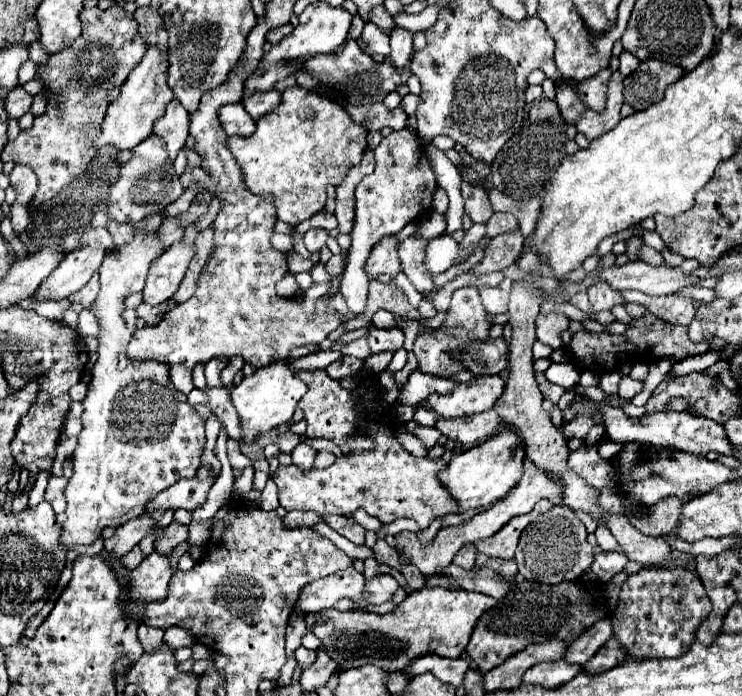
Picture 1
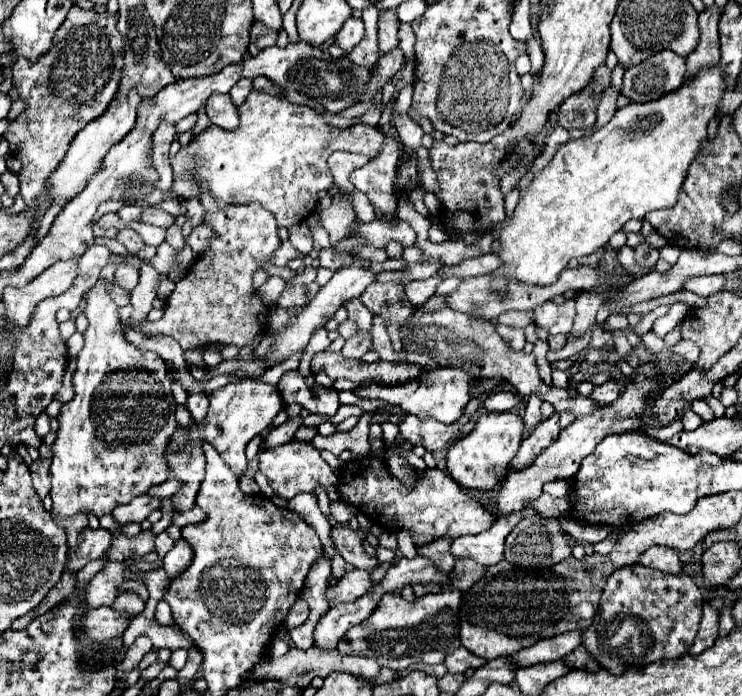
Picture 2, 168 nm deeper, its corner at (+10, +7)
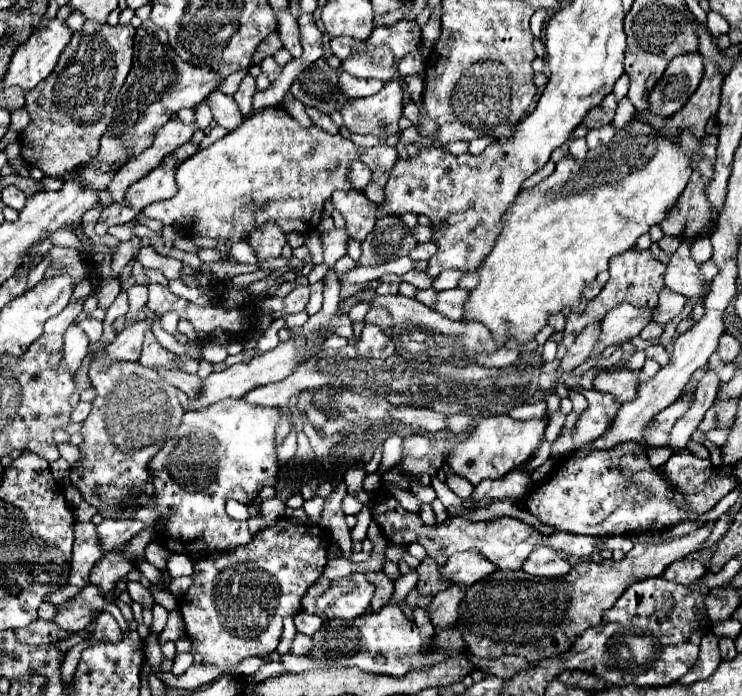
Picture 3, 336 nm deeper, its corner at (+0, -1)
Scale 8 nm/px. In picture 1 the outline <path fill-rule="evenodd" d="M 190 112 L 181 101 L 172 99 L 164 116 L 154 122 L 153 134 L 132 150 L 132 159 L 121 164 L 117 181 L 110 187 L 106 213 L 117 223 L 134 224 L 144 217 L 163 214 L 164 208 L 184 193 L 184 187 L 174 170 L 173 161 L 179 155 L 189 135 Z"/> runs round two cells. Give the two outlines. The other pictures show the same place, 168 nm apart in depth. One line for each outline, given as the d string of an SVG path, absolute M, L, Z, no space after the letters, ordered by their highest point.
M172 99L168 103L164 116L154 122L153 135L165 142L169 162L175 161L189 135L190 112L181 101Z
M152 134L131 150L134 154L132 159L121 164L117 181L110 187L107 197L106 213L117 223L134 224L144 217L163 214L164 208L180 198L185 190L173 163L169 162L165 142L160 137Z

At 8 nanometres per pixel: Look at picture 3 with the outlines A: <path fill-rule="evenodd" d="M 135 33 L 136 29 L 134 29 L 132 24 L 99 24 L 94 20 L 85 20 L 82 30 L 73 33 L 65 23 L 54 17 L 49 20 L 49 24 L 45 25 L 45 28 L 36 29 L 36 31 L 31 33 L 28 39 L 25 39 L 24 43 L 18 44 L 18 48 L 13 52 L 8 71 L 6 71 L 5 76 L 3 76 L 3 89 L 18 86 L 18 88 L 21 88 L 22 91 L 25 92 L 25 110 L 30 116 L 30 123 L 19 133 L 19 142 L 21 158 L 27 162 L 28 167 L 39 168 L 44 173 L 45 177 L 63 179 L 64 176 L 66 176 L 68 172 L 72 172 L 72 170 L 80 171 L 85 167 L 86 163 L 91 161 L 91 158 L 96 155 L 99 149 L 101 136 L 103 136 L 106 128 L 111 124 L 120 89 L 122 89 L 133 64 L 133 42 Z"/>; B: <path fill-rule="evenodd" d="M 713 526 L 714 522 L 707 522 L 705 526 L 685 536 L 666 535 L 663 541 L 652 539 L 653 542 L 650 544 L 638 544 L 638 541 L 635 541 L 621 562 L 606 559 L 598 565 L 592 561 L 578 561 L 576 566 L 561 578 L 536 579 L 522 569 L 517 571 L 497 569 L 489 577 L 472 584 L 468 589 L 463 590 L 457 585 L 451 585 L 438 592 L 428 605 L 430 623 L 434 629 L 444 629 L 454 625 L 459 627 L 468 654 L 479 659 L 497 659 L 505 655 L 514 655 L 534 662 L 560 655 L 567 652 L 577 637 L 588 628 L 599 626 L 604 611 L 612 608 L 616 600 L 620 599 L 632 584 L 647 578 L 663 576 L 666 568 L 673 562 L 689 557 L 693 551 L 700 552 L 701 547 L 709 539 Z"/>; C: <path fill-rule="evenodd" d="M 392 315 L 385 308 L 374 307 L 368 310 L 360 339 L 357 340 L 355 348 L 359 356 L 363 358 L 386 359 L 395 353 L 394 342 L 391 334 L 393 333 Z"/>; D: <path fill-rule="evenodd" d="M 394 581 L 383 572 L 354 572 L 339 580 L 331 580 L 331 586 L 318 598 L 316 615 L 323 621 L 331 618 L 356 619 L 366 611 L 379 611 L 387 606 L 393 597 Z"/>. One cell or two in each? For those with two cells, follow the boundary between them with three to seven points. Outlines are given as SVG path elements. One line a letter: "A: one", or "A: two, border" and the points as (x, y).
A: two, border (73, 33), (60, 52), (53, 69), (47, 77), (25, 93)
B: two, border (464, 590), (456, 608), (455, 624)
C: two, border (365, 323), (377, 325), (390, 337)
D: two, border (365, 573), (365, 577), (374, 588), (370, 609)

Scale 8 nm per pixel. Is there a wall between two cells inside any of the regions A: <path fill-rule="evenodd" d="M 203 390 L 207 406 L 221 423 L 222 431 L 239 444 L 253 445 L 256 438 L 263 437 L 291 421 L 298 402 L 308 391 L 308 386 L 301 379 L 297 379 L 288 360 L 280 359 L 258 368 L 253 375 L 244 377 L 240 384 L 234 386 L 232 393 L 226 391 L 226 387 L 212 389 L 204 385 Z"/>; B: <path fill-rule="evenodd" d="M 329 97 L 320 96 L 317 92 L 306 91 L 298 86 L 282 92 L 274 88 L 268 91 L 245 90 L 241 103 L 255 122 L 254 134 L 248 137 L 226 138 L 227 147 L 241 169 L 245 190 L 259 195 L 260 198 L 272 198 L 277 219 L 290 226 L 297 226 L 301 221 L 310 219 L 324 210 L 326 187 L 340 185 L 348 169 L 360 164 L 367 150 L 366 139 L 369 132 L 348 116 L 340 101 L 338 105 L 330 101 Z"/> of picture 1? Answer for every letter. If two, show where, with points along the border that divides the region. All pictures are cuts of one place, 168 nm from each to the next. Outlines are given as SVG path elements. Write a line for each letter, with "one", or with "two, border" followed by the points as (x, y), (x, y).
A: two, border (230, 393), (231, 405), (235, 409), (240, 423), (240, 439), (242, 442)
B: two, border (281, 92), (279, 103), (255, 122)

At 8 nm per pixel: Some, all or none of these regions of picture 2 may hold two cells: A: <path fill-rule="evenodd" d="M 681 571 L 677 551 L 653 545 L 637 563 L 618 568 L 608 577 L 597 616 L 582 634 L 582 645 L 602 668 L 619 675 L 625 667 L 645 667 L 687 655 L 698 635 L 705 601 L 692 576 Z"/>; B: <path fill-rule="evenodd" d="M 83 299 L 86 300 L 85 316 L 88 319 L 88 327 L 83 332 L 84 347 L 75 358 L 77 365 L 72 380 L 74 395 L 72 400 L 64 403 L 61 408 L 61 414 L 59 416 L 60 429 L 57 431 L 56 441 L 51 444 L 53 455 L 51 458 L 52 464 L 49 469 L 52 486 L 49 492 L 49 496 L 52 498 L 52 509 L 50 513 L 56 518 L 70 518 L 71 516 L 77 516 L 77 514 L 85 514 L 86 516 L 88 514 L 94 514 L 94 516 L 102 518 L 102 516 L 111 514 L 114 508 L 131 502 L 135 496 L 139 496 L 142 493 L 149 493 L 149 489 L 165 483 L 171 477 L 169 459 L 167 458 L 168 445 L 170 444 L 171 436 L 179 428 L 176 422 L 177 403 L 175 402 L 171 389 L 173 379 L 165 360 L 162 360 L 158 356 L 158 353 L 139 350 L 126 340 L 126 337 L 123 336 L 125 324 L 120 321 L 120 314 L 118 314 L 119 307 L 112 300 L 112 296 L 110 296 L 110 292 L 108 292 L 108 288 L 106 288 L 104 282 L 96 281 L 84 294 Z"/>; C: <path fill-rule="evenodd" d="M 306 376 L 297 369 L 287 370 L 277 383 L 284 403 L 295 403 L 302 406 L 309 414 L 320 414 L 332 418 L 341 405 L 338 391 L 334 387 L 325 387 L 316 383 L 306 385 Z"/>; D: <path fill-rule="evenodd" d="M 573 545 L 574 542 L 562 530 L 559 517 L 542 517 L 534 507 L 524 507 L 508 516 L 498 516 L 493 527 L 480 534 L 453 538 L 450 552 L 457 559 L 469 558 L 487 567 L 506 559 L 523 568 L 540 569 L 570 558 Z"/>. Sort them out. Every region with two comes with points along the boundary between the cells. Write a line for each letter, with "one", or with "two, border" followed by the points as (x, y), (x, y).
A: two, border (637, 563), (654, 567), (666, 573), (681, 572)
B: one
C: one
D: two, border (536, 513), (534, 512), (530, 516), (524, 517), (507, 534), (504, 540), (504, 558)

